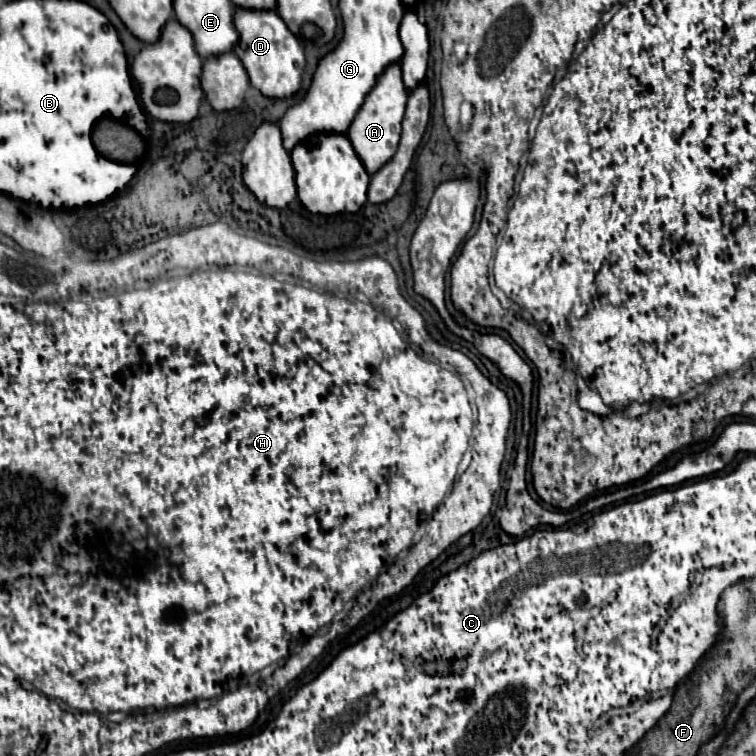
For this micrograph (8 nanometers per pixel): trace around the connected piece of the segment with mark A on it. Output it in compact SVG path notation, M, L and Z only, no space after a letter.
M394 62L394 64L386 66L384 72L378 76L376 84L368 92L362 108L358 110L356 118L352 120L352 124L346 132L346 136L354 144L354 150L358 152L360 160L366 164L368 174L374 174L378 168L382 168L382 164L386 164L386 160L390 160L390 156L394 156L394 148L398 146L398 140L400 140L400 124L404 118L406 100L408 100L408 90L402 84L400 64Z

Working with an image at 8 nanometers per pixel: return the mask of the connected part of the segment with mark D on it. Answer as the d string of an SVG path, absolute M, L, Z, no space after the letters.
M236 8L234 26L238 28L238 34L240 34L238 44L234 46L234 52L242 60L250 76L250 84L254 84L254 88L258 88L264 96L270 96L270 98L292 96L300 88L306 58L304 58L302 46L298 44L296 36L286 28L284 20L274 10L258 12L258 10Z

